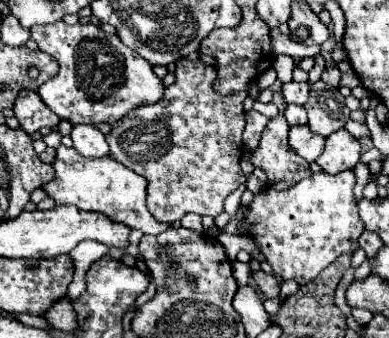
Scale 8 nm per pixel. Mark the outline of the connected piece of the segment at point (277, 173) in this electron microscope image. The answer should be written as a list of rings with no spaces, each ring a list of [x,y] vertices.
[[[278,114],[264,128],[260,146],[254,152],[244,154],[254,166],[266,172],[268,186],[274,190],[288,190],[296,182],[312,176],[310,164],[289,148],[289,130],[290,126],[286,124],[284,116]]]

